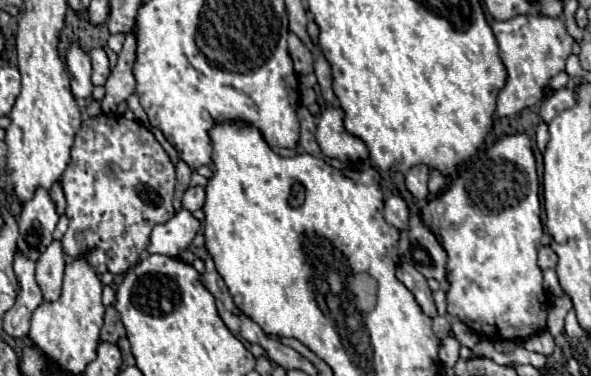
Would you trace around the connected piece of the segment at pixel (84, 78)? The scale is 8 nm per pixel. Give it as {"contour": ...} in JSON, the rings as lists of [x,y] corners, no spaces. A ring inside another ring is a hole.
{"contour":[[[77,41],[69,45],[67,57],[65,57],[67,73],[71,77],[71,91],[77,99],[87,99],[91,97],[93,83],[91,83],[91,61],[89,55],[81,49]]]}

